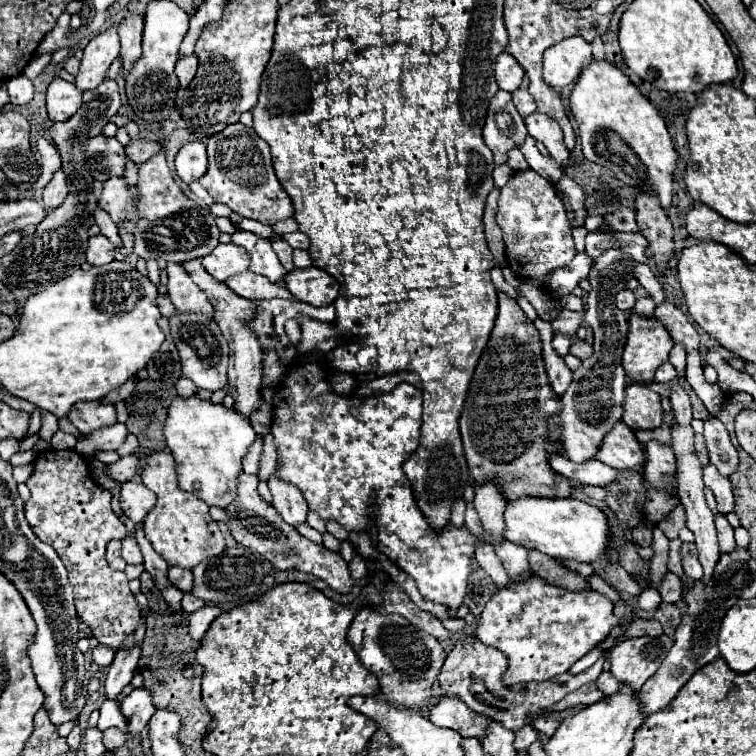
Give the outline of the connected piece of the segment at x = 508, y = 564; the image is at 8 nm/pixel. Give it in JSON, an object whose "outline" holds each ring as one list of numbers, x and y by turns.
{"outline":[[500,542,496,546,496,554,502,560,504,568,508,570,508,576,510,576,512,584,522,582,522,580,532,576,530,572,524,574,524,570,530,570,530,566,528,566,528,550,524,546,518,546,518,544,512,544,512,542]]}

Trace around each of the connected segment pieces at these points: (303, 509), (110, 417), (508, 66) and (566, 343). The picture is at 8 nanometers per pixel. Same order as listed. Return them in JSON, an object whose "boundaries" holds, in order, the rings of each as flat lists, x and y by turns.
{"boundaries":[[[272,476,268,480,268,488,274,496,272,504,278,510,278,514,284,518,284,522,288,522,290,526,298,526,298,524,306,522,308,504,296,486,286,484,286,482,278,480,276,476]],[[76,402,68,418,82,434,90,434,98,428,116,424,116,408,102,402]],[[502,52,496,60,496,82,502,90,506,92,514,92,516,88,520,88,522,78,524,78,524,68,516,62,516,58,512,58,508,52]],[[556,334,556,336,554,336,554,340,552,340,552,346,556,348,556,352,558,352,560,356,566,356,566,354,568,354,570,344,572,344,570,336,564,336,564,334]]]}

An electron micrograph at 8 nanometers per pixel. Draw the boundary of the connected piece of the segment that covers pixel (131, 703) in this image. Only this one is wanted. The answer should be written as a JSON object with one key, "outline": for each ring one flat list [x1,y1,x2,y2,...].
{"outline":[[134,688,120,702,120,712,126,718,128,732,132,736,138,736,146,728,152,714,156,712,156,708,152,704,152,694,146,688]]}

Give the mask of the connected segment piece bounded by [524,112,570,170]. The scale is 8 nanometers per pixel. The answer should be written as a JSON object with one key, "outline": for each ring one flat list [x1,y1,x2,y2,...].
{"outline":[[534,112,534,114,526,116,524,120,526,120,528,134,534,140,542,142,548,148,550,156,562,166,562,170,566,170,568,168,566,164,568,164,570,152,568,152,568,148,564,148,564,138,562,138,560,126,552,118,542,114,542,112]]}

